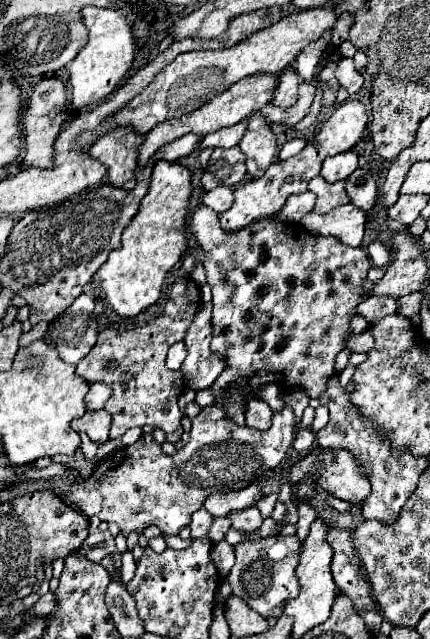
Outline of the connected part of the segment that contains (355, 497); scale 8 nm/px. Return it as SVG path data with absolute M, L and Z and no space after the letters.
M322 450L318 454L310 452L294 468L290 468L290 482L298 482L304 476L312 476L326 492L352 504L360 504L370 496L370 482L364 476L360 464L354 460L354 456L348 450Z

